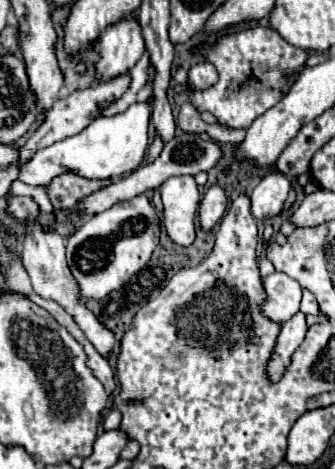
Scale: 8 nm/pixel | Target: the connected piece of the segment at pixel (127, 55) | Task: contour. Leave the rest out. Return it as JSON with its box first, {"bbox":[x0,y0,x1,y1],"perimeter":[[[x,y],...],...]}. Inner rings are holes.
{"bbox":[96,18,144,80],"perimeter":[[[122,18],[108,26],[100,38],[100,60],[96,64],[98,80],[108,80],[128,72],[142,54],[144,36],[134,18]]]}

